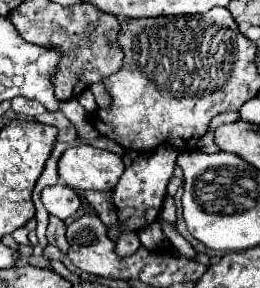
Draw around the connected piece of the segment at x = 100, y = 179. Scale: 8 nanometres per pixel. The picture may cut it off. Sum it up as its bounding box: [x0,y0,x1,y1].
[58,144,124,190]

